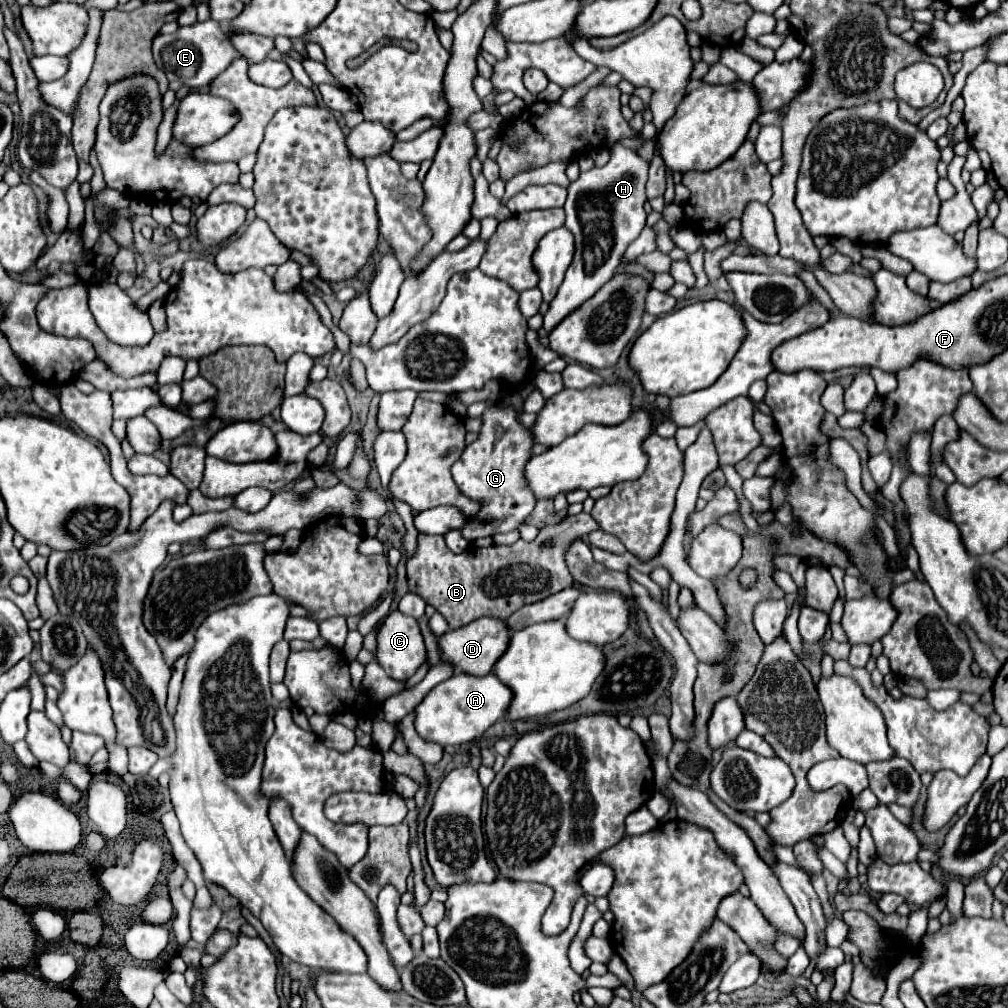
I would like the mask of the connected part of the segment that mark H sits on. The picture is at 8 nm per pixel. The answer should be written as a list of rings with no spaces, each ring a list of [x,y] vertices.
[[[615,144],[613,146],[611,160],[603,168],[591,168],[587,172],[581,172],[581,176],[567,186],[569,196],[567,196],[567,202],[563,206],[565,208],[565,228],[575,236],[575,258],[573,258],[569,270],[565,274],[565,280],[563,280],[557,296],[553,298],[553,302],[549,306],[549,312],[545,314],[543,328],[547,332],[551,332],[553,326],[557,326],[565,318],[565,314],[573,312],[577,306],[581,306],[581,302],[585,302],[587,298],[591,298],[609,278],[613,278],[615,270],[621,264],[621,258],[625,254],[625,248],[645,228],[647,214],[643,210],[643,204],[647,200],[647,196],[645,196],[647,168],[649,168],[649,164],[641,156],[637,156],[629,148],[623,148],[621,144]]]

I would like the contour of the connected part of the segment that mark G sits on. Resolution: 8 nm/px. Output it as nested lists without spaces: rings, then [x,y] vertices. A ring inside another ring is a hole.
[[[491,406],[483,412],[479,438],[469,444],[461,458],[451,466],[451,476],[459,492],[481,504],[479,512],[471,516],[461,528],[461,536],[467,542],[517,530],[531,514],[535,498],[529,494],[529,490],[525,490],[523,478],[523,466],[527,458],[531,458],[531,446],[533,442],[529,438],[529,428],[523,428],[517,422],[517,414],[511,408]]]

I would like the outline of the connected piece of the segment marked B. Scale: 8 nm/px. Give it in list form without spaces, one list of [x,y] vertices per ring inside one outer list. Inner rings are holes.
[[[591,514],[567,516],[555,526],[543,526],[533,542],[517,540],[513,546],[487,546],[455,554],[445,546],[441,534],[429,536],[419,534],[417,552],[407,560],[407,584],[409,592],[419,594],[429,606],[443,614],[451,630],[465,626],[477,618],[489,616],[507,620],[515,610],[525,604],[539,602],[547,596],[561,592],[563,588],[573,586],[573,576],[567,570],[565,552],[569,546],[597,530],[599,524]],[[551,540],[551,548],[543,548],[541,542]]]

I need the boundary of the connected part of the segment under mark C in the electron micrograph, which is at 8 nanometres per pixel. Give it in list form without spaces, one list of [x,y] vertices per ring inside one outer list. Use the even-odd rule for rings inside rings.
[[[391,610],[377,632],[375,658],[397,680],[411,678],[425,662],[425,644],[419,622],[399,610]]]

